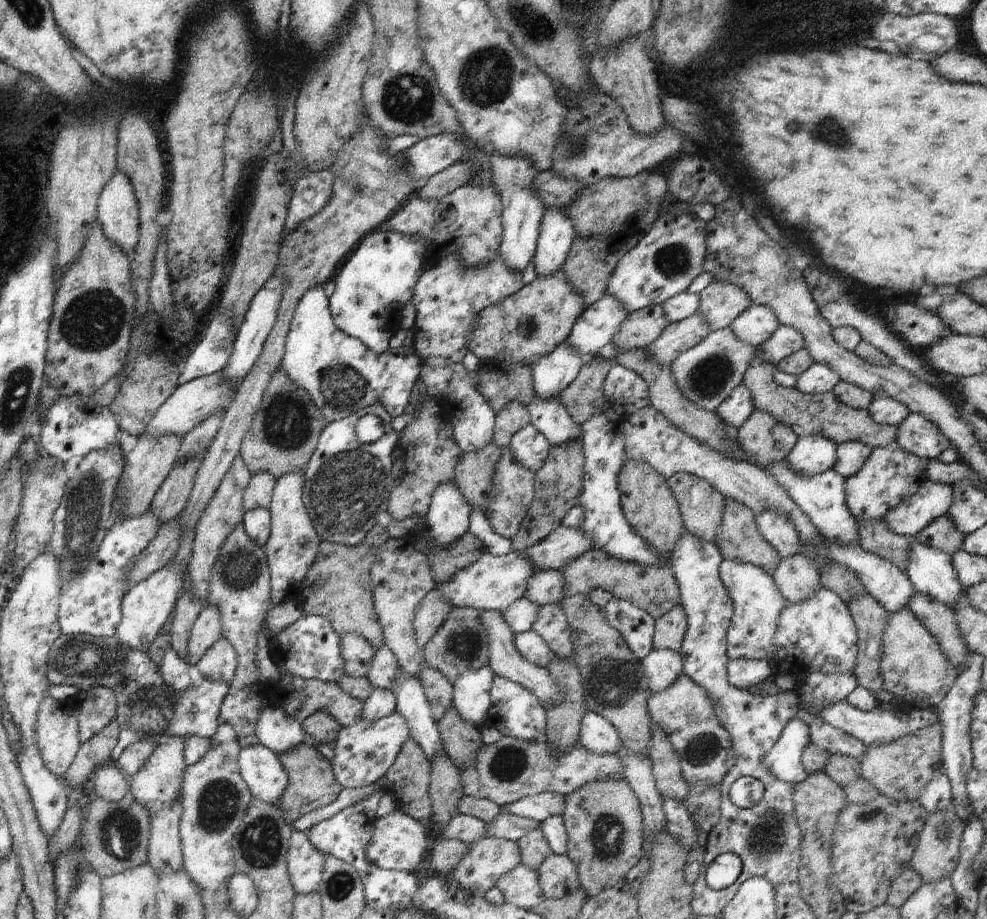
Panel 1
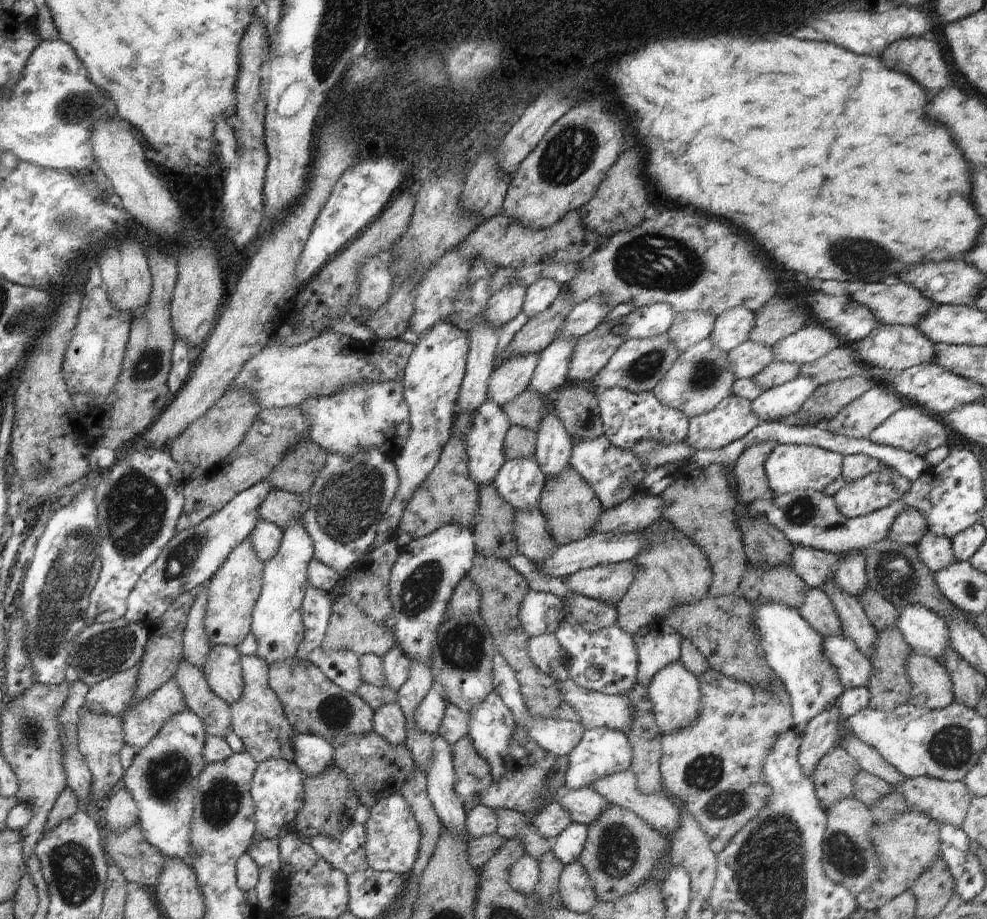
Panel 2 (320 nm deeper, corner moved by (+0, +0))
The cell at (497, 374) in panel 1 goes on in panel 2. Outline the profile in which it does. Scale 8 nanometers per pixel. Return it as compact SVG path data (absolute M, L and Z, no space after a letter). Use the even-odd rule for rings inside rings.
M526 390L514 400L506 402L501 409L506 414L510 425L522 426L536 433L542 420L542 412L544 412L542 406L546 404L546 398L546 395Z

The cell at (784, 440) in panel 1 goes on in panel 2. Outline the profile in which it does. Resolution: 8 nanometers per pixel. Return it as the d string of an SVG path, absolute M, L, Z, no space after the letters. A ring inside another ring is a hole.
M766 440L766 442L758 442L758 444L748 446L740 454L732 474L736 478L736 500L750 505L771 493L764 464L776 446L778 444L774 440Z

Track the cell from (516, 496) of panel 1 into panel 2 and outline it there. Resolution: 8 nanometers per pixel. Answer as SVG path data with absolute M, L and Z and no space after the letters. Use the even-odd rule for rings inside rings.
M537 507L515 511L512 534L518 548L517 554L528 558L530 564L544 562L558 546L548 534L545 523Z

